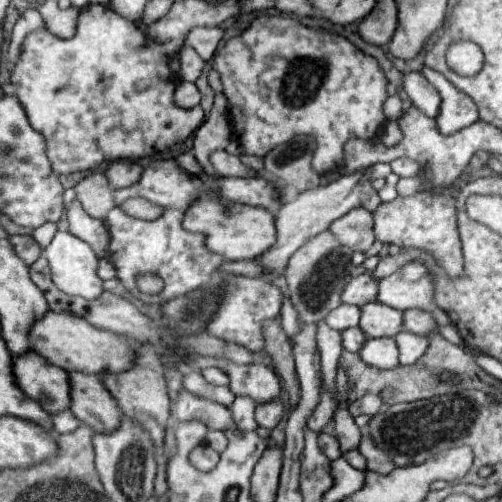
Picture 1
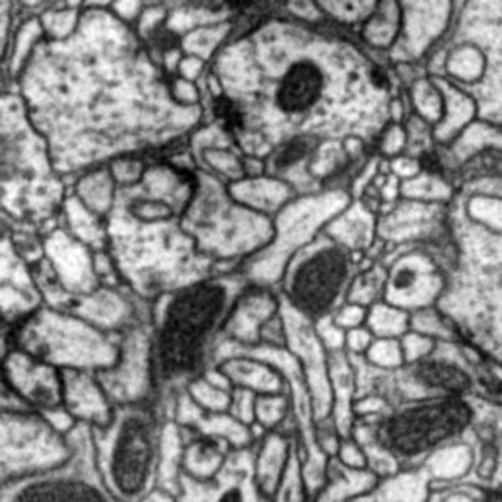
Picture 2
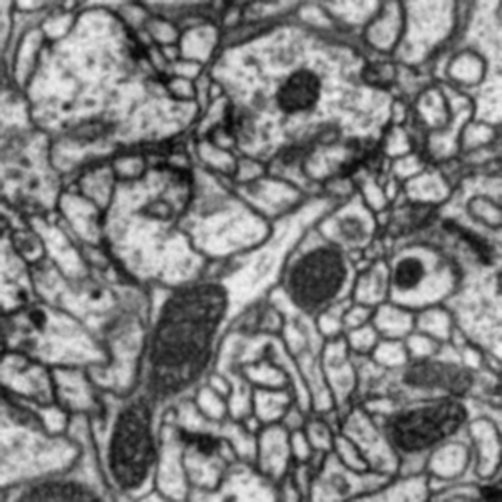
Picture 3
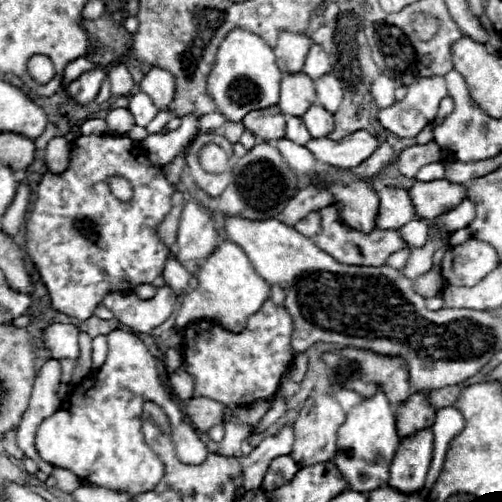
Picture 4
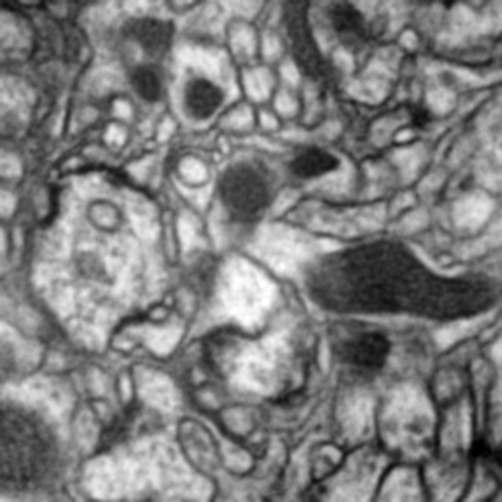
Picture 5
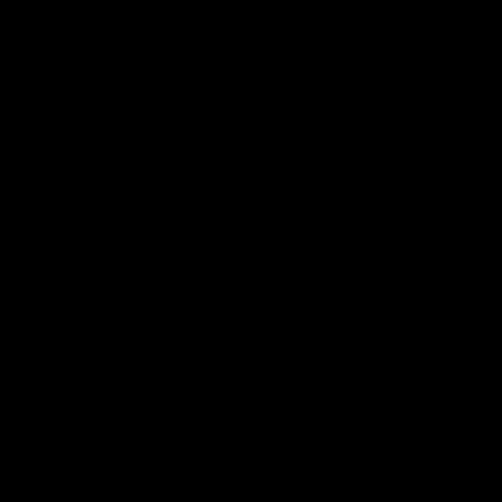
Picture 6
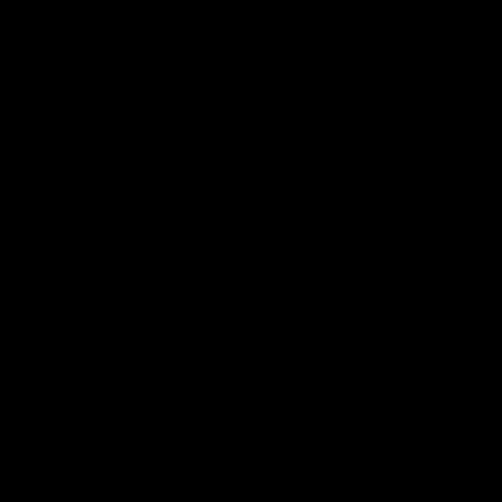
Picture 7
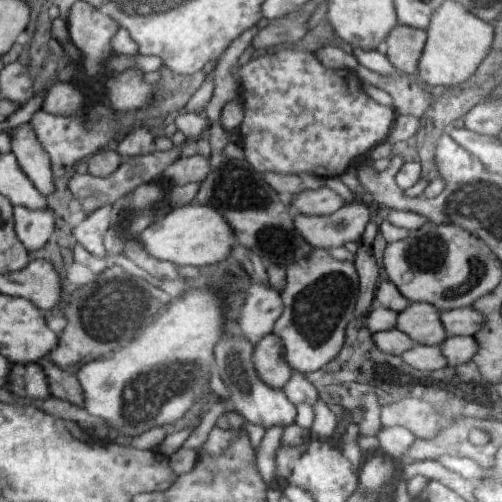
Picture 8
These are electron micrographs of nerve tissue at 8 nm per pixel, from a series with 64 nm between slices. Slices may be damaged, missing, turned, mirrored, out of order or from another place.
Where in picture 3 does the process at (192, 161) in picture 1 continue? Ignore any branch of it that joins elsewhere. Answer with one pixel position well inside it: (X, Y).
(180, 161)

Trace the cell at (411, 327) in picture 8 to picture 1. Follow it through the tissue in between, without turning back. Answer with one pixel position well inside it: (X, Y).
(376, 320)

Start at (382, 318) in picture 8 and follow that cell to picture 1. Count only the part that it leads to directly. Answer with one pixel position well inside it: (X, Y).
(345, 317)

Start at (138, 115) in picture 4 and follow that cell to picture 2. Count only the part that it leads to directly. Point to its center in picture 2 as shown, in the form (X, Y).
(406, 168)

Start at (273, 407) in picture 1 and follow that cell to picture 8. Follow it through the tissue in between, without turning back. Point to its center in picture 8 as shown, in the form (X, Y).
(271, 370)

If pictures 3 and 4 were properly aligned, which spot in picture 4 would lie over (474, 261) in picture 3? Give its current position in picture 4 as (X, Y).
(225, 29)

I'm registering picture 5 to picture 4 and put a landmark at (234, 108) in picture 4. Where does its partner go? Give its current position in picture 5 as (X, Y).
(202, 116)

